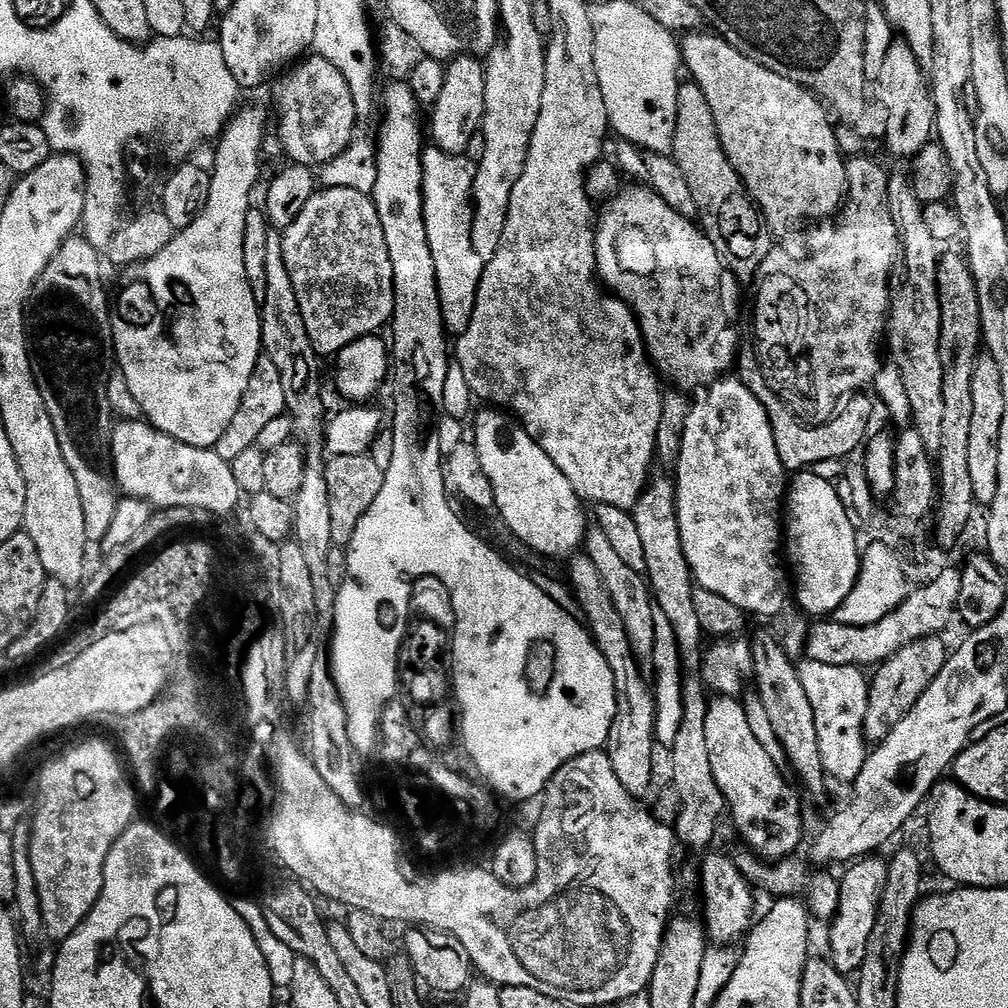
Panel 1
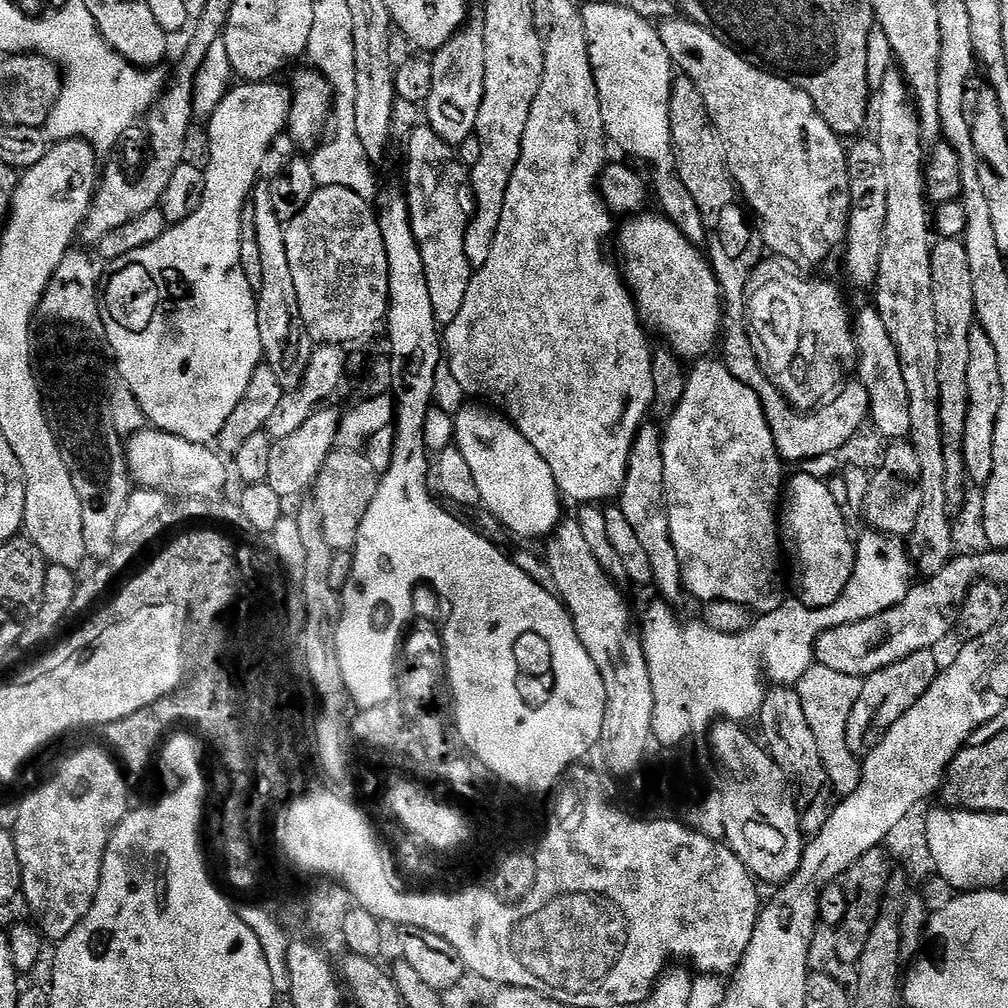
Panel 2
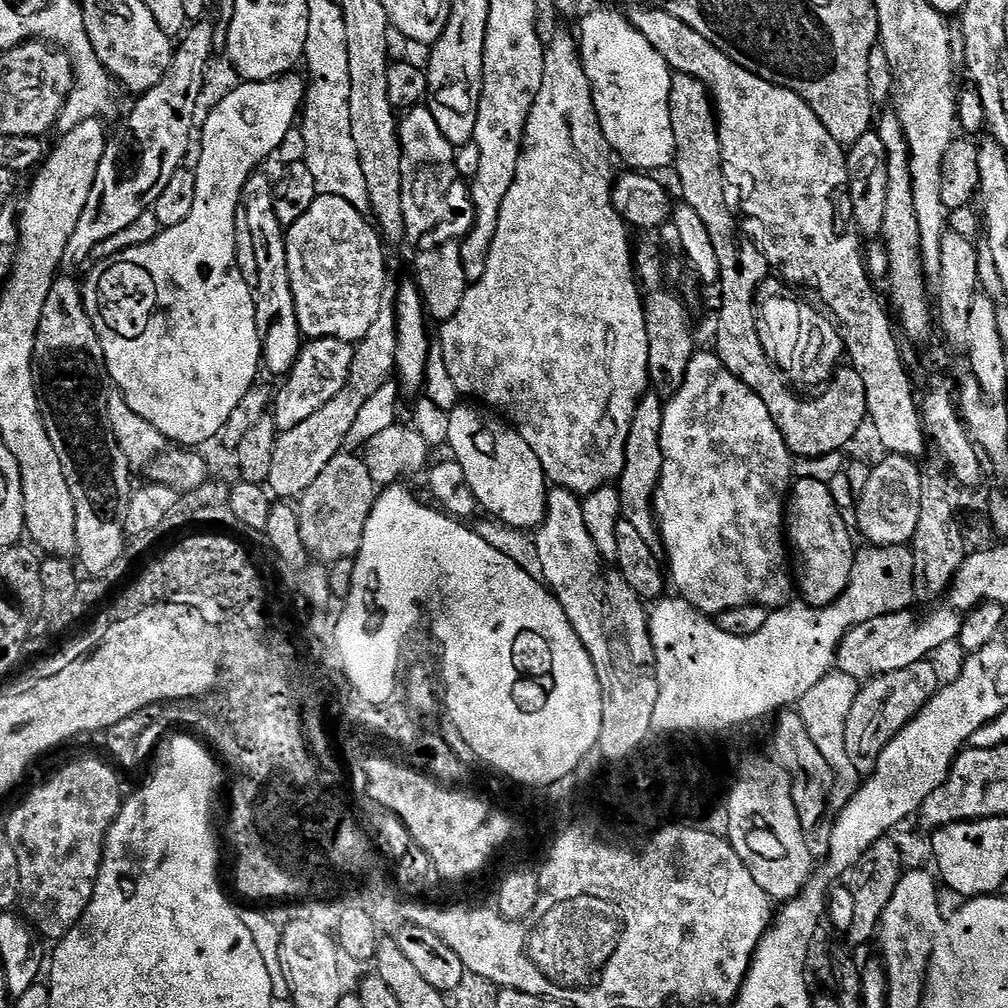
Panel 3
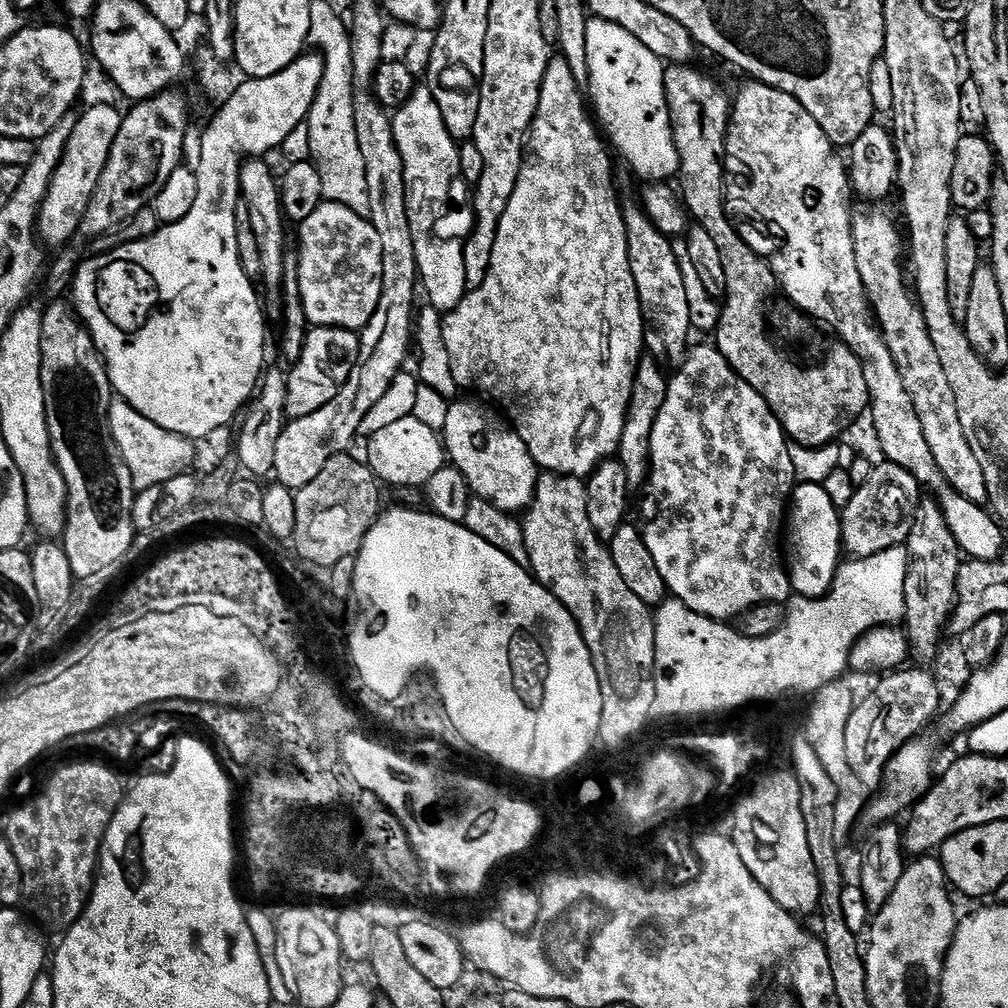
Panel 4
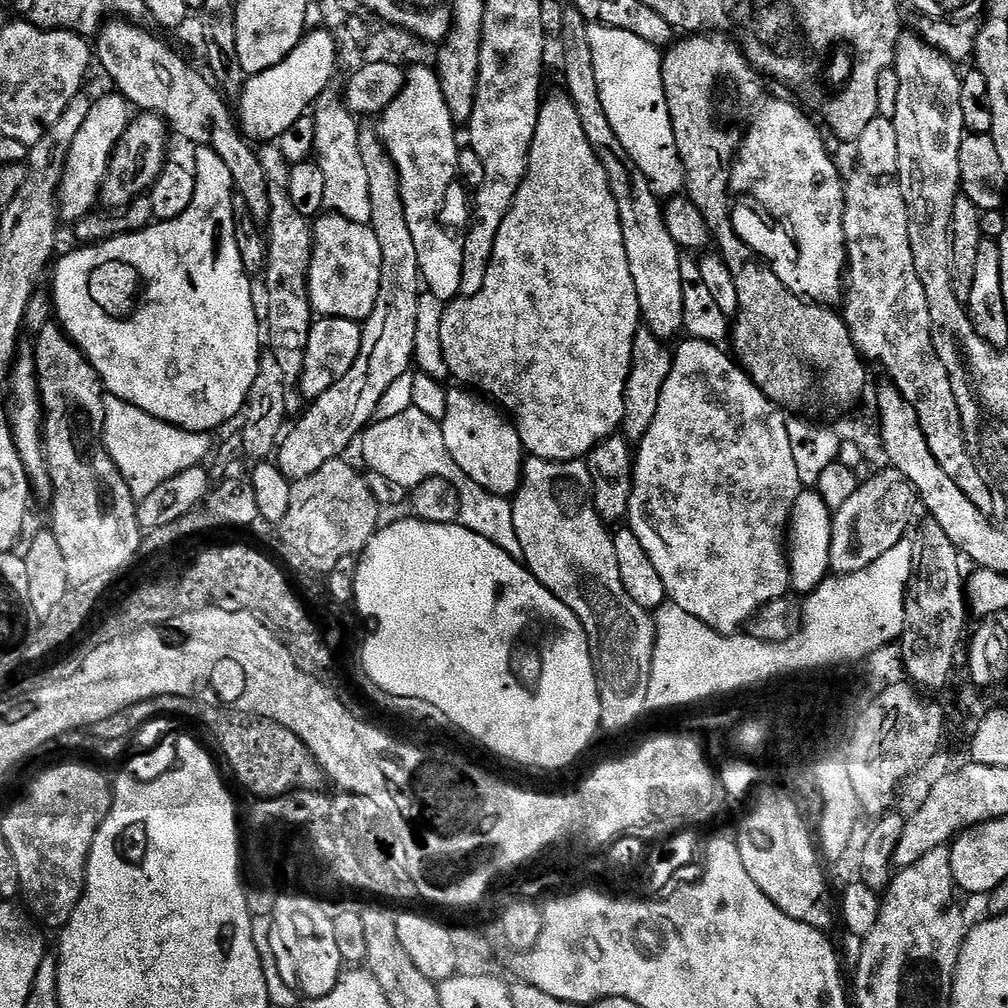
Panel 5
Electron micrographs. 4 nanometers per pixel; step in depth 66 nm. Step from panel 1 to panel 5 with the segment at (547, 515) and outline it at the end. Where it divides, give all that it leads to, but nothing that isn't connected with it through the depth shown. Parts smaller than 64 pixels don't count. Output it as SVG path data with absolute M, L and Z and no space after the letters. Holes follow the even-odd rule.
M468 390L456 391L460 392L449 391L442 421L448 456L454 458L458 467L474 482L478 482L478 486L499 496L511 497L520 489L526 459L524 443L520 441L516 425L487 399Z

